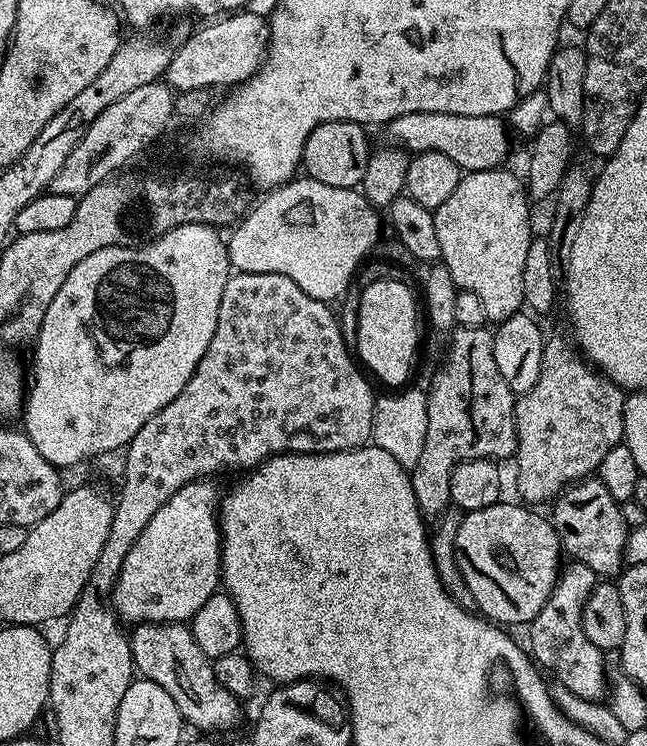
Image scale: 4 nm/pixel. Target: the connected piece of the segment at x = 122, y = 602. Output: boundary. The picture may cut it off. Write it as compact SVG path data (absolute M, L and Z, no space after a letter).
M205 478L182 486L182 490L178 490L178 494L174 494L174 498L170 498L170 502L166 502L166 506L162 506L154 518L150 518L150 526L142 530L138 542L130 546L130 554L126 554L126 562L122 562L120 578L110 593L110 603L121 621L128 623L129 620L132 626L191 621L221 587L218 505L222 492L212 483L211 479Z

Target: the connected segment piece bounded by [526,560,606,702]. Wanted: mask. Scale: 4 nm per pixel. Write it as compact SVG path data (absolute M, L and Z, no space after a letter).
M581 560L565 563L560 569L560 577L556 580L546 606L538 610L531 624L527 625L526 632L531 659L549 677L552 675L559 687L565 688L578 698L600 702L606 696L606 684L604 686L606 656L598 646L594 646L594 642L590 642L590 638L586 638L586 630L582 630L580 621L582 606L586 598L590 598L597 583L596 572L590 570L590 566L586 566Z

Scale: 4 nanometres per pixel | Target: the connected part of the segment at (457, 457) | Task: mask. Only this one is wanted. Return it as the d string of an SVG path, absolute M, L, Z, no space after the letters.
M457 327L451 333L448 353L444 356L444 365L432 376L432 385L427 385L426 395L426 442L422 442L422 455L410 470L414 498L420 507L420 513L426 518L439 517L449 511L450 474L456 465L467 460L494 460L515 457L516 454L516 401L517 393L506 386L506 378L498 374L498 362L494 362L494 335L487 327Z

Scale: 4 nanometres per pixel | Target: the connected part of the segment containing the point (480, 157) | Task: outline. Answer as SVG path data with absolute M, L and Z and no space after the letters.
M415 112L402 114L386 125L386 132L393 145L409 154L437 152L446 154L465 173L499 168L508 156L510 128L500 116L463 116L441 112Z

